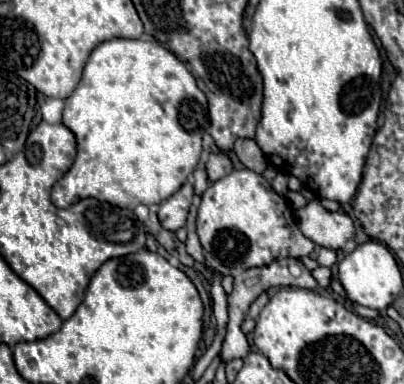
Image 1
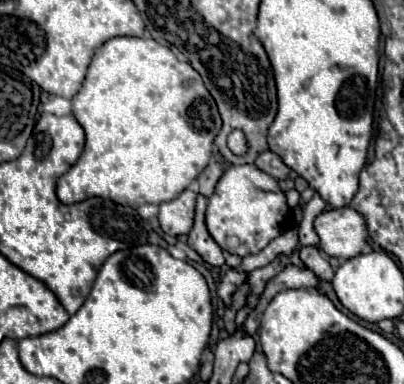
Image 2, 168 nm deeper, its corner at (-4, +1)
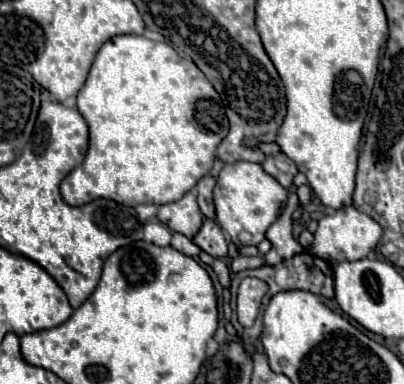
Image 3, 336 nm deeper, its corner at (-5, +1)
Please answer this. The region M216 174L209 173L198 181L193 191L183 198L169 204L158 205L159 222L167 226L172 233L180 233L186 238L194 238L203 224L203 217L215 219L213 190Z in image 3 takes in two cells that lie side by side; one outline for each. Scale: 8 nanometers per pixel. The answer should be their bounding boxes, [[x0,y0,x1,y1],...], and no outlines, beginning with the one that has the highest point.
[[194,173,216,219],[157,190,203,238]]

